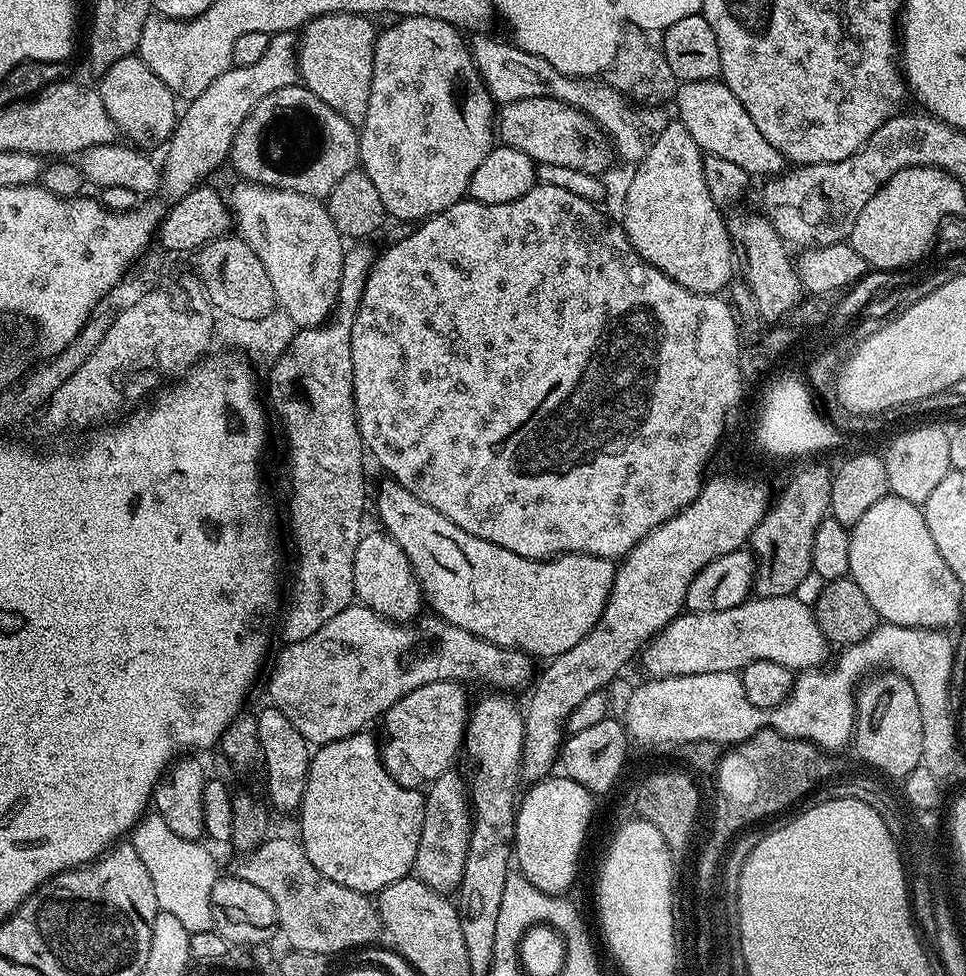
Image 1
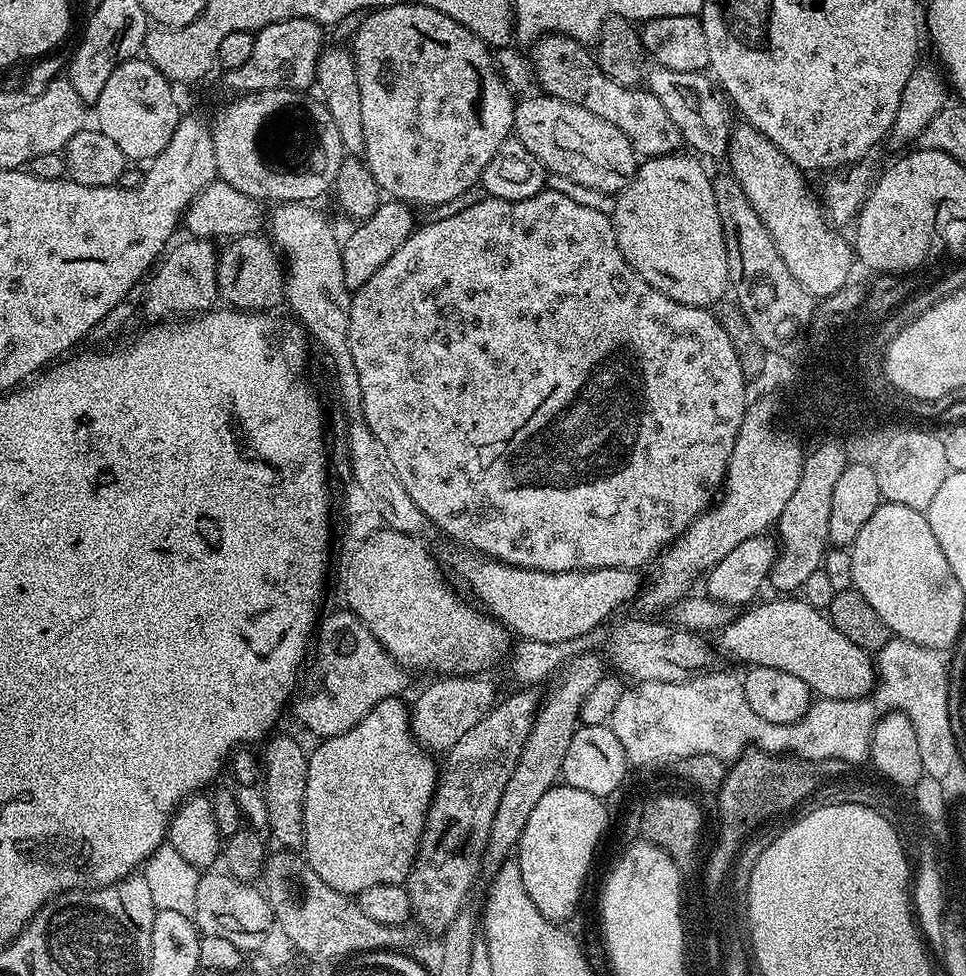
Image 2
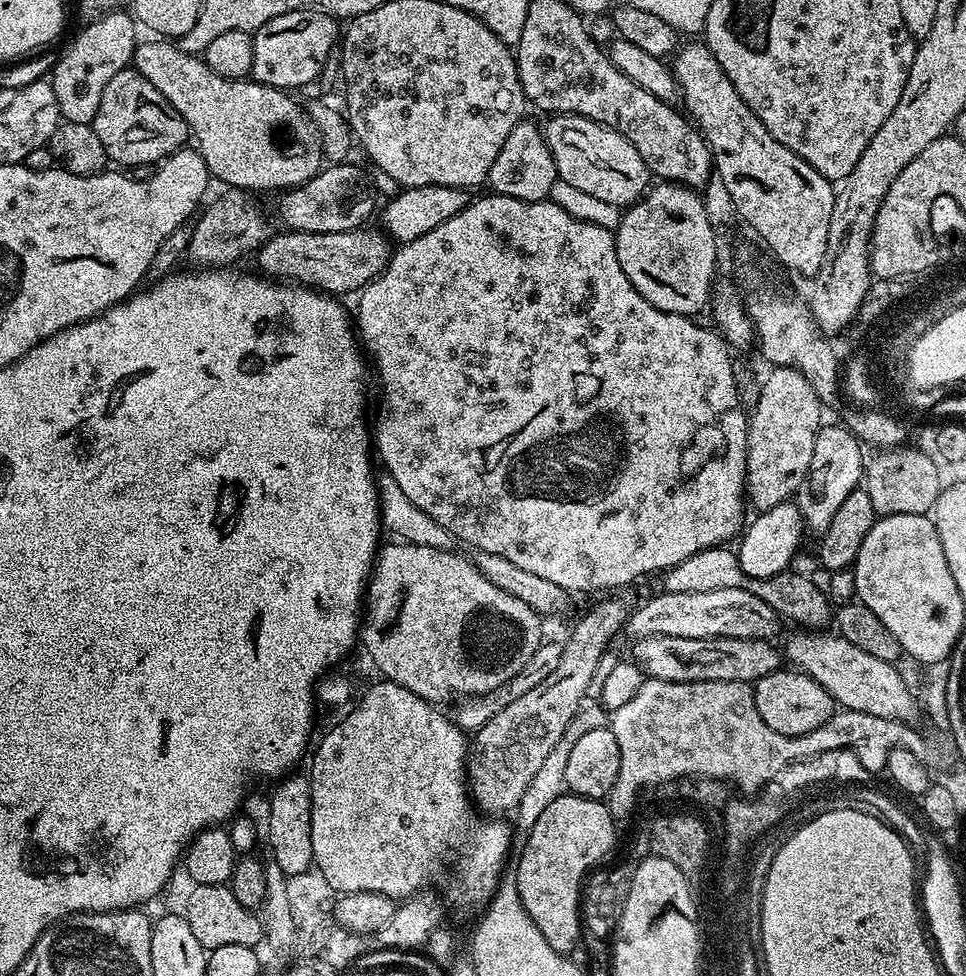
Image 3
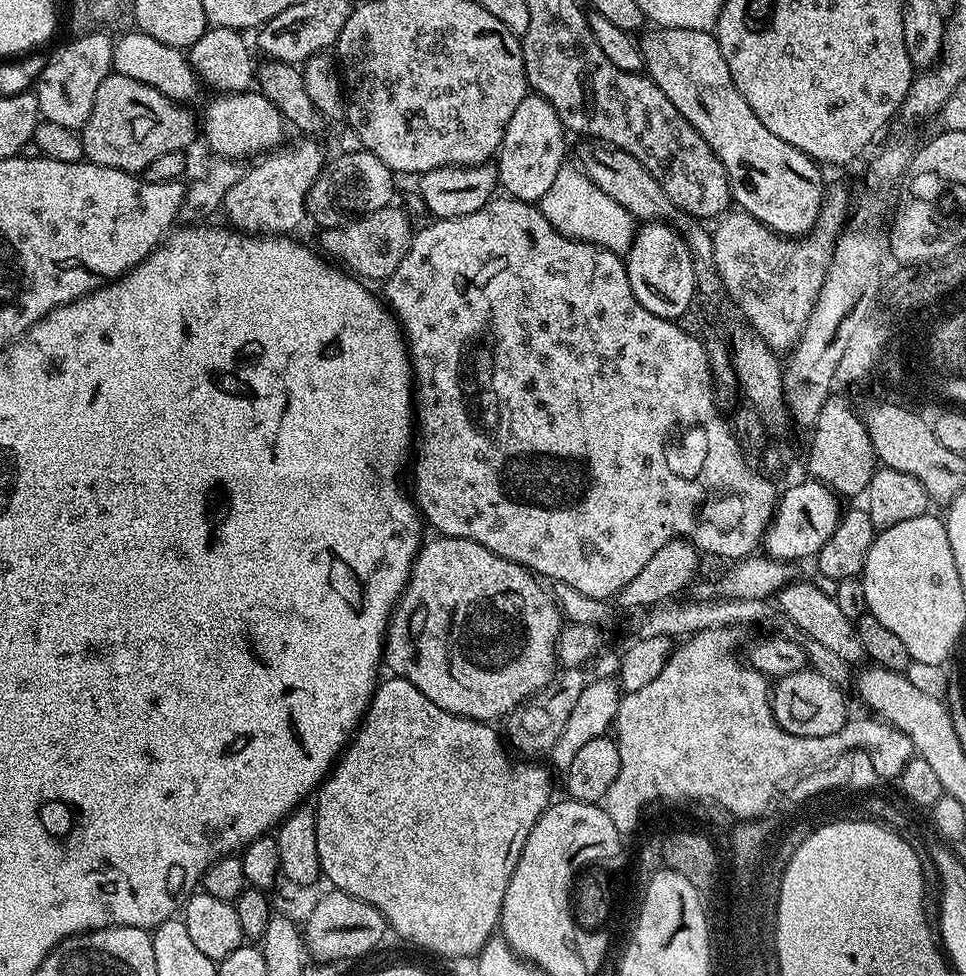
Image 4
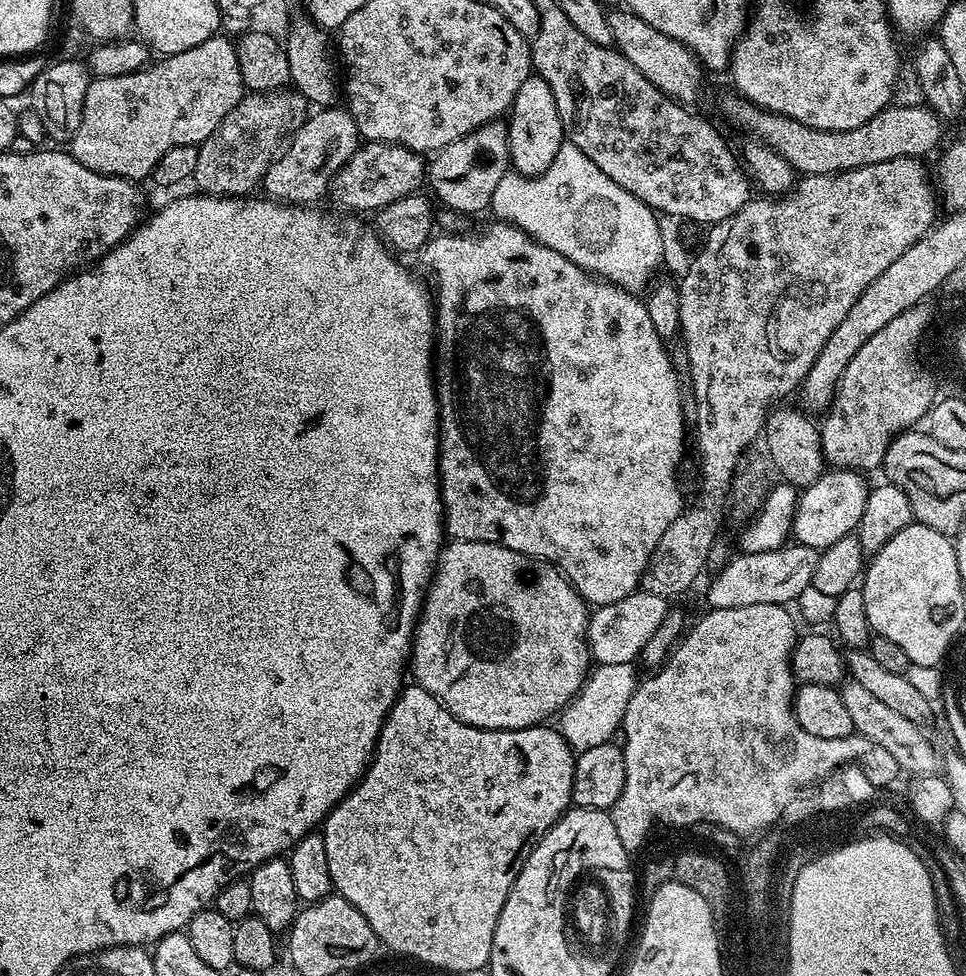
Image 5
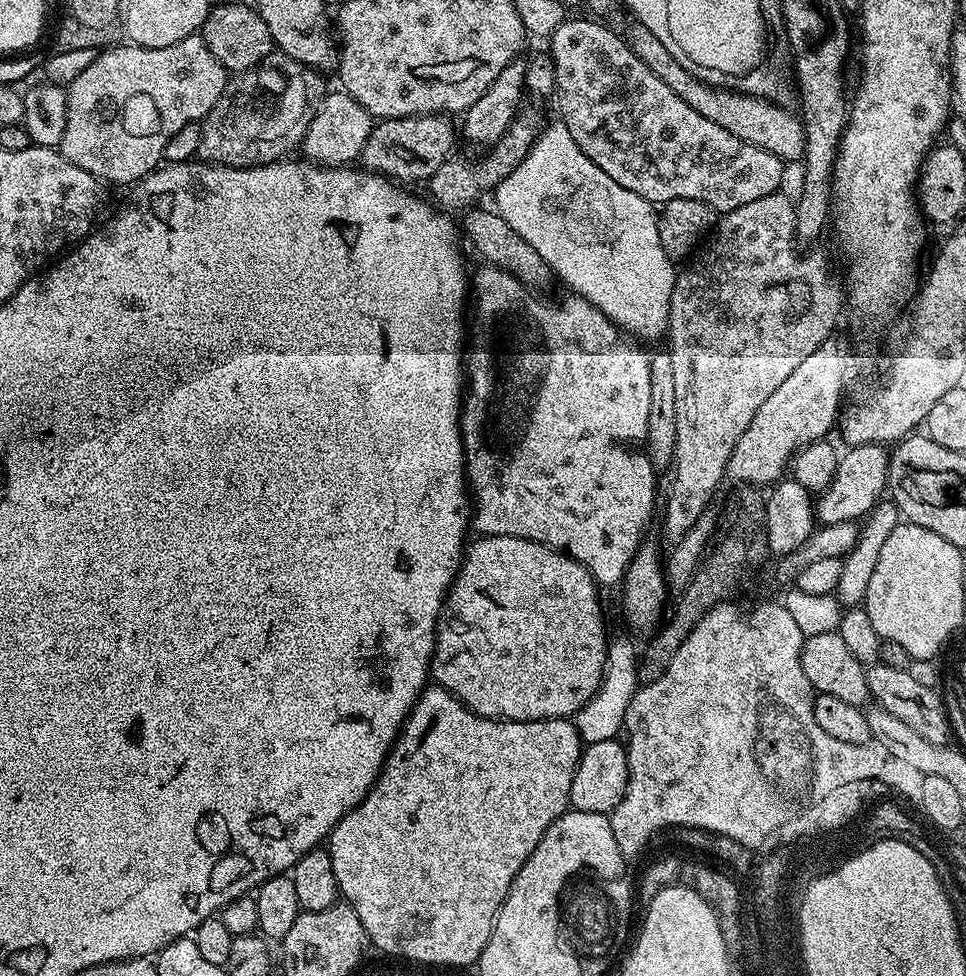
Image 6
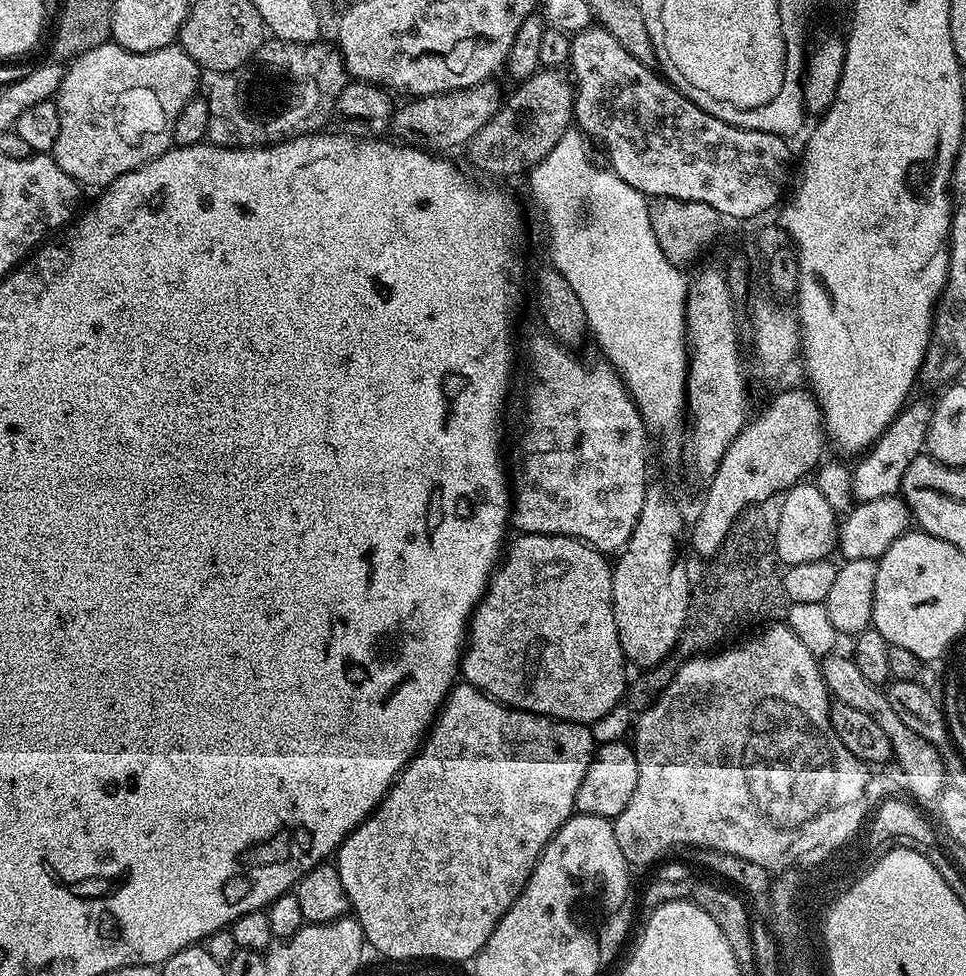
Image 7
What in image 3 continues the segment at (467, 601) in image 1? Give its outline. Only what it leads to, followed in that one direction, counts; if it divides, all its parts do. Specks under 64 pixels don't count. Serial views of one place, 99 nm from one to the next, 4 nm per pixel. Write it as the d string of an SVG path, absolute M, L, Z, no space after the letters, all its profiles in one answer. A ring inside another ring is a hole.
M721 546L718 548L707 548L690 554L682 562L678 562L673 568L664 569L659 577L660 588L674 594L697 594L712 590L725 590L727 587L740 587L756 594L758 598L766 602L767 606L773 608L777 615L785 621L794 620L796 625L804 630L824 630L829 627L834 616L834 608L830 603L826 592L814 586L810 578L803 571L795 572L789 570L779 572L770 578L755 580L750 578L740 569L740 558L731 547Z

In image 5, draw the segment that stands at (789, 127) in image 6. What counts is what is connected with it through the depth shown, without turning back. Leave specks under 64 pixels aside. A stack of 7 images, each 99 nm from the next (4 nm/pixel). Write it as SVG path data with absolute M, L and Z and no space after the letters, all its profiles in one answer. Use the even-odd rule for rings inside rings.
M738 96L726 99L722 110L727 118L752 132L761 143L775 149L779 156L801 175L836 175L862 165L876 165L894 157L926 156L942 134L943 121L929 107L889 106L861 127L848 131L820 131L794 119L765 112Z

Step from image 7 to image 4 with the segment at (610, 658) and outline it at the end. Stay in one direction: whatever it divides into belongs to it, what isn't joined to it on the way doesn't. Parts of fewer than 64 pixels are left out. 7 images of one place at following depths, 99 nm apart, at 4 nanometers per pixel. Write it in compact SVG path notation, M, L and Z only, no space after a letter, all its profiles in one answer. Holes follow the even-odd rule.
M443 534L437 535L435 538L437 540L425 539L421 543L420 553L416 556L416 561L412 563L412 573L408 575L408 584L404 587L404 592L397 600L395 608L392 609L392 617L388 620L388 631L384 634L382 660L392 676L400 676L403 680L408 680L414 686L418 686L418 690L422 690L422 694L426 694L426 698L430 698L430 702L442 706L442 710L455 716L465 716L467 720L496 722L496 719L500 720L506 717L528 697L543 690L553 680L554 673L558 668L556 643L562 629L561 611L550 595L549 589L544 589L540 585L543 583L527 568L486 550L486 546L473 540Z

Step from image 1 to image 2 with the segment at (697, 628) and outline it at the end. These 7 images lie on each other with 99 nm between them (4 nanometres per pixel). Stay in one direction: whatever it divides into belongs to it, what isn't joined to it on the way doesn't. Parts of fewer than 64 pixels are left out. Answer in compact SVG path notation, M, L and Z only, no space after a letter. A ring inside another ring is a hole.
M776 598L765 604L753 603L745 607L741 616L733 615L718 632L720 648L729 652L736 660L741 660L744 666L770 666L778 670L786 670L794 674L794 678L802 678L806 686L812 689L817 697L825 700L858 700L875 685L878 672L874 667L873 657L862 646L854 646L850 638L838 634L838 630L827 615L815 604L808 603L803 598Z

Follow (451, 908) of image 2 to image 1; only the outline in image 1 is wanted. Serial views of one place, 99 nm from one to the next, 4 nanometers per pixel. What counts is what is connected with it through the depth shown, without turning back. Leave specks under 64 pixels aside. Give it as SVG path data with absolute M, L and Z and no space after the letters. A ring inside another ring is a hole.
M457 770L444 771L425 789L423 824L417 835L413 864L417 879L436 892L445 894L453 893L460 885L472 833L470 792L465 776L463 778Z

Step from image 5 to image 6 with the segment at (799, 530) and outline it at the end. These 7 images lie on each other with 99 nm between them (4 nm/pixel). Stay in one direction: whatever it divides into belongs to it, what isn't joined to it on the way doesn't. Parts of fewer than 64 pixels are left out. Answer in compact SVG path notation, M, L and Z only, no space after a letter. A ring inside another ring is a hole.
M859 444L847 449L848 453L841 455L836 461L834 482L830 482L828 489L819 497L814 508L814 516L821 525L850 524L860 522L868 513L880 503L888 486L888 458L890 455L887 447L878 444Z

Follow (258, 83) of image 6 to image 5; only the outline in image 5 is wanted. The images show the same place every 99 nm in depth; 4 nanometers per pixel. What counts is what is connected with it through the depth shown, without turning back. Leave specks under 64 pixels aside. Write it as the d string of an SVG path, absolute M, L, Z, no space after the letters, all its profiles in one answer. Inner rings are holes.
M295 90L249 91L238 106L222 118L214 134L198 146L198 166L194 166L191 183L209 196L247 197L251 193L248 191L261 183L269 164L305 115L304 108L306 101Z

